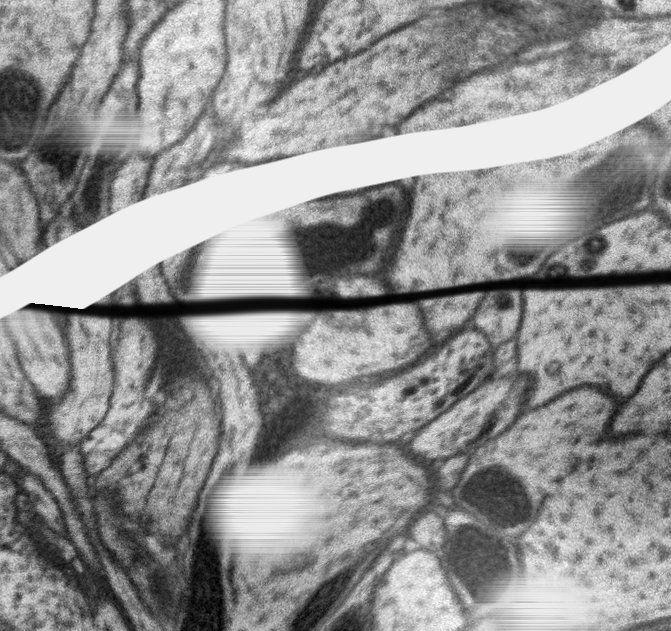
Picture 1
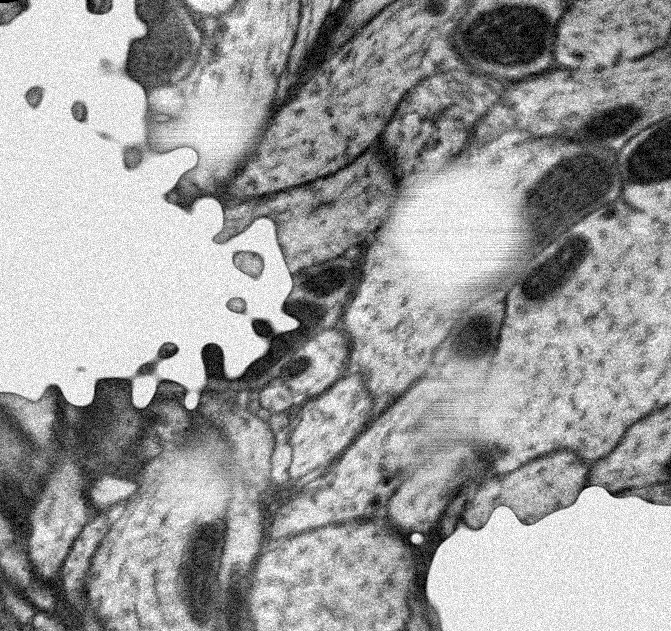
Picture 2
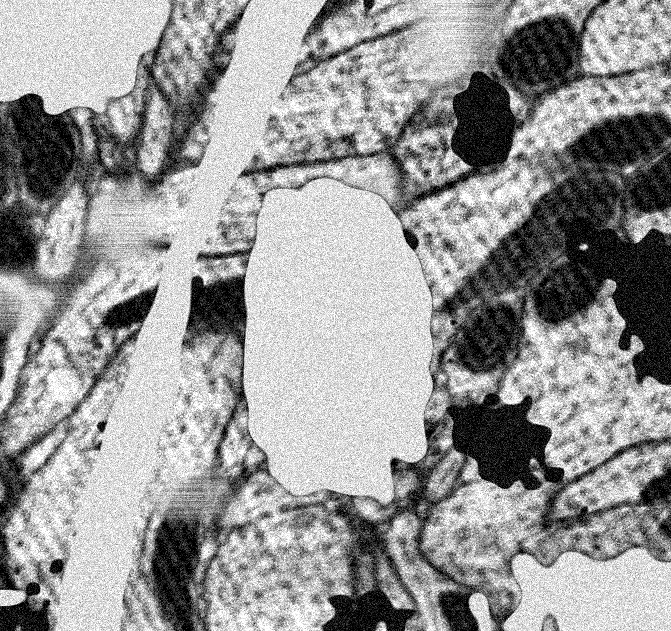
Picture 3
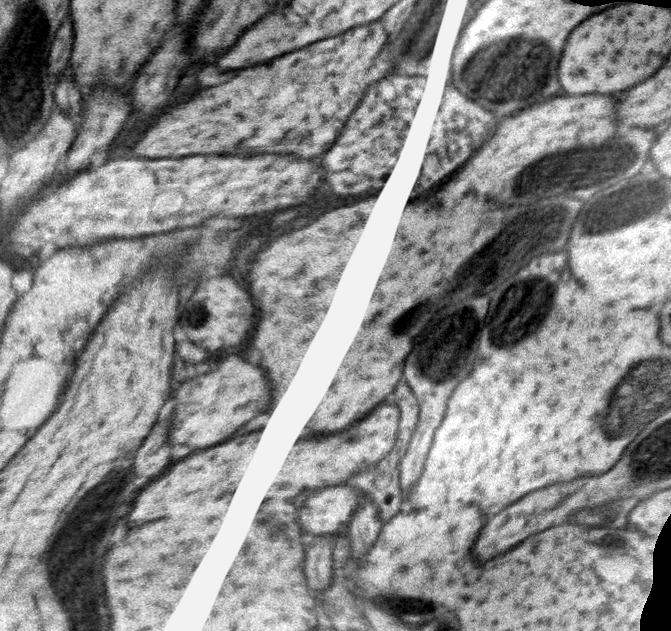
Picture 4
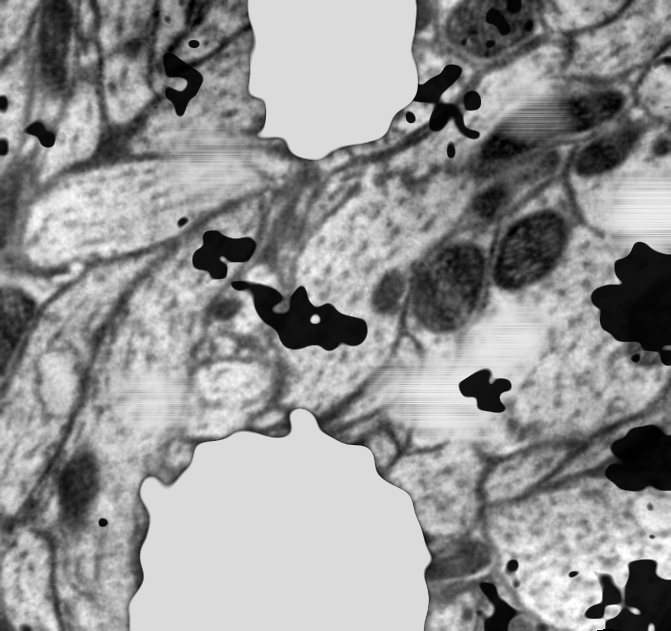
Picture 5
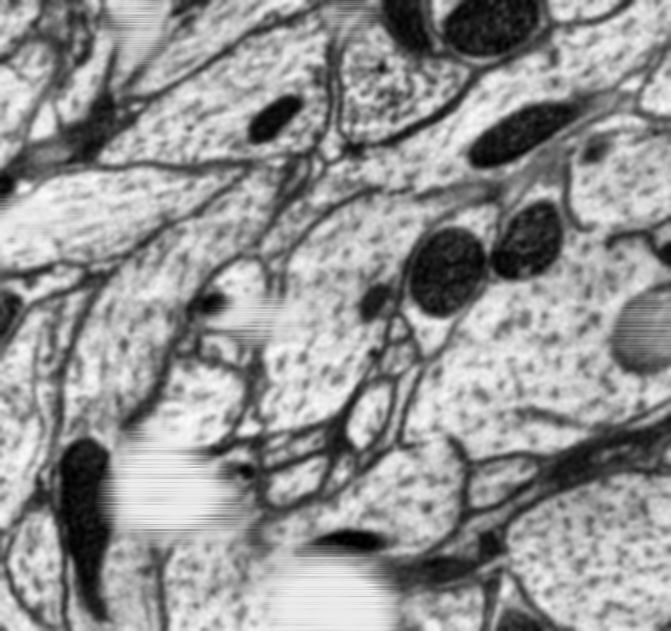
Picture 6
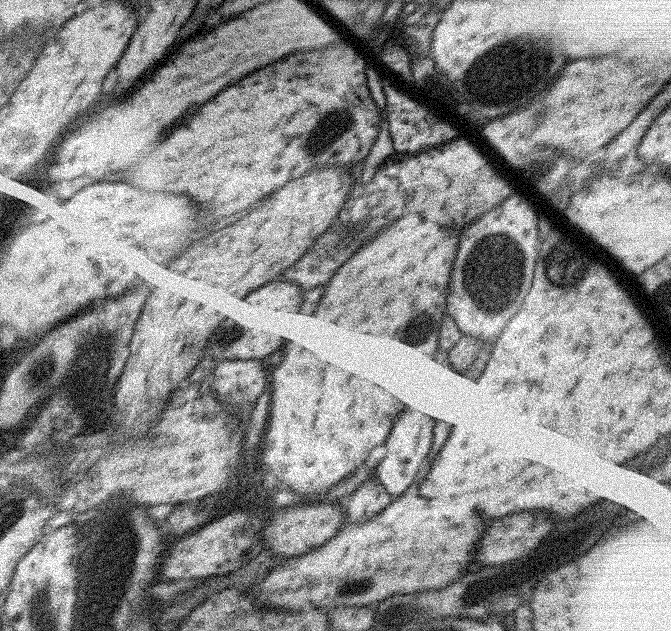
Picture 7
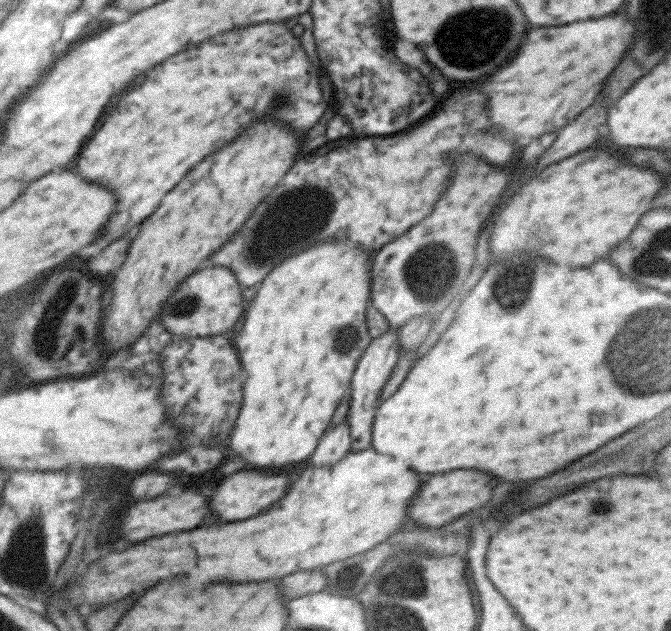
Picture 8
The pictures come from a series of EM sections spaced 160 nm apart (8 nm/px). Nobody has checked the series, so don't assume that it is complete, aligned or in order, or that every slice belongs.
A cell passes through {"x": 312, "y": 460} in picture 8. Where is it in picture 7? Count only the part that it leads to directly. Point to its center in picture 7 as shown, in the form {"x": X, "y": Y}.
{"x": 365, "y": 505}

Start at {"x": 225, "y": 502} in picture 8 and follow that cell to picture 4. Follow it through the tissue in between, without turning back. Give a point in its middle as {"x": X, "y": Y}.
{"x": 331, "y": 511}

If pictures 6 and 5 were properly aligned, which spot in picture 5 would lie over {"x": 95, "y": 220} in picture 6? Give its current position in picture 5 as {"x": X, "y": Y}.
{"x": 100, "y": 222}

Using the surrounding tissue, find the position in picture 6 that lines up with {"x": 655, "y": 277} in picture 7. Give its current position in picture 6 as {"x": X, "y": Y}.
{"x": 651, "y": 233}

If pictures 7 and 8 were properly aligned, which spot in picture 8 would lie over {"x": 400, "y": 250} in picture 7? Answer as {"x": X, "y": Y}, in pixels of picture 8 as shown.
{"x": 337, "y": 249}

